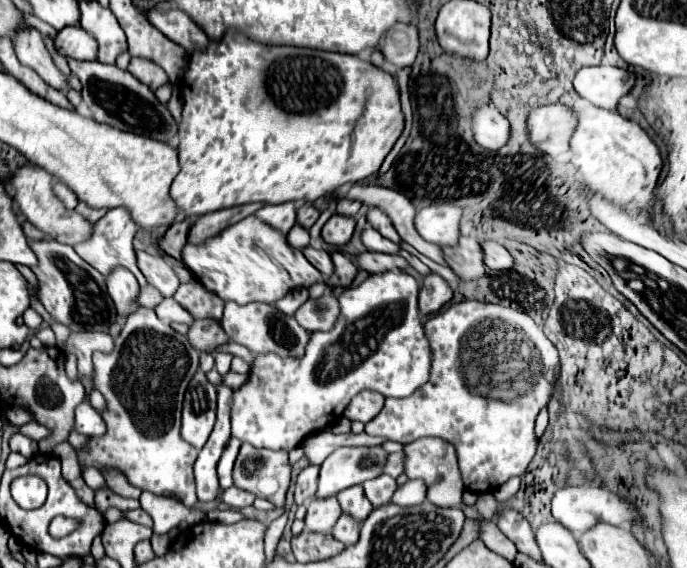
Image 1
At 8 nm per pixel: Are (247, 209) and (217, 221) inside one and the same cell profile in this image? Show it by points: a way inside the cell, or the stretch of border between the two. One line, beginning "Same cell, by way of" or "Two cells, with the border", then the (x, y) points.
Same cell, by way of (231, 213)

